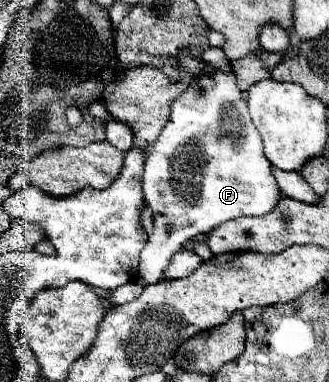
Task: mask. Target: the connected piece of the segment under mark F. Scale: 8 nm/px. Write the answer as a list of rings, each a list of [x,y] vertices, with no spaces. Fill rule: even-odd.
[[[208,65],[208,73],[188,85],[174,101],[166,127],[148,149],[142,191],[146,205],[154,213],[154,233],[140,253],[138,279],[142,285],[164,281],[170,259],[182,249],[184,241],[206,235],[236,217],[266,215],[278,205],[280,189],[272,177],[272,165],[264,155],[260,133],[236,85],[234,71],[220,71]],[[224,111],[224,119],[232,121],[222,135]]]

